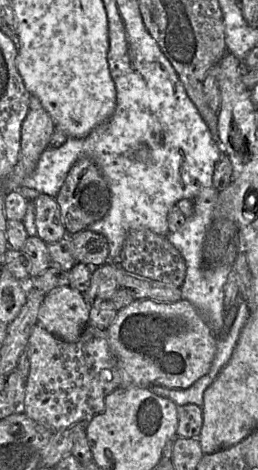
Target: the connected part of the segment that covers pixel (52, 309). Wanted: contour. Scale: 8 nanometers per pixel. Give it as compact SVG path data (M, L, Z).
M60 286L45 294L38 312L38 325L54 336L72 343L89 324L90 304L82 293Z

